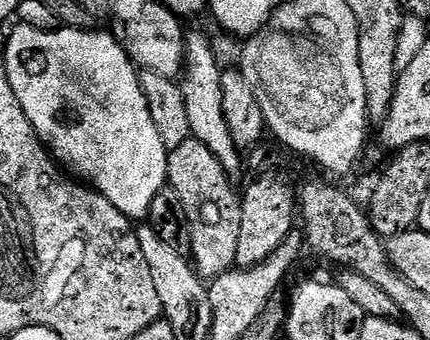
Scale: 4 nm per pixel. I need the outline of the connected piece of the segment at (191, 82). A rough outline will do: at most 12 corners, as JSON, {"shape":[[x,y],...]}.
{"shape":[[205,32],[185,34],[180,88],[190,136],[230,177],[241,150],[223,112],[222,68]]}

